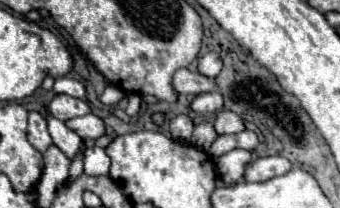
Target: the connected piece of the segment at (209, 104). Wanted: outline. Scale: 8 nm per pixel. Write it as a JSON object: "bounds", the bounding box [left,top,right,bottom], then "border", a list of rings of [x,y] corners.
{"bounds":[190,92,222,114],"border":[[[206,92],[206,94],[198,94],[192,104],[190,110],[198,112],[198,114],[206,114],[206,112],[216,112],[222,108],[222,96],[218,92]]]}

